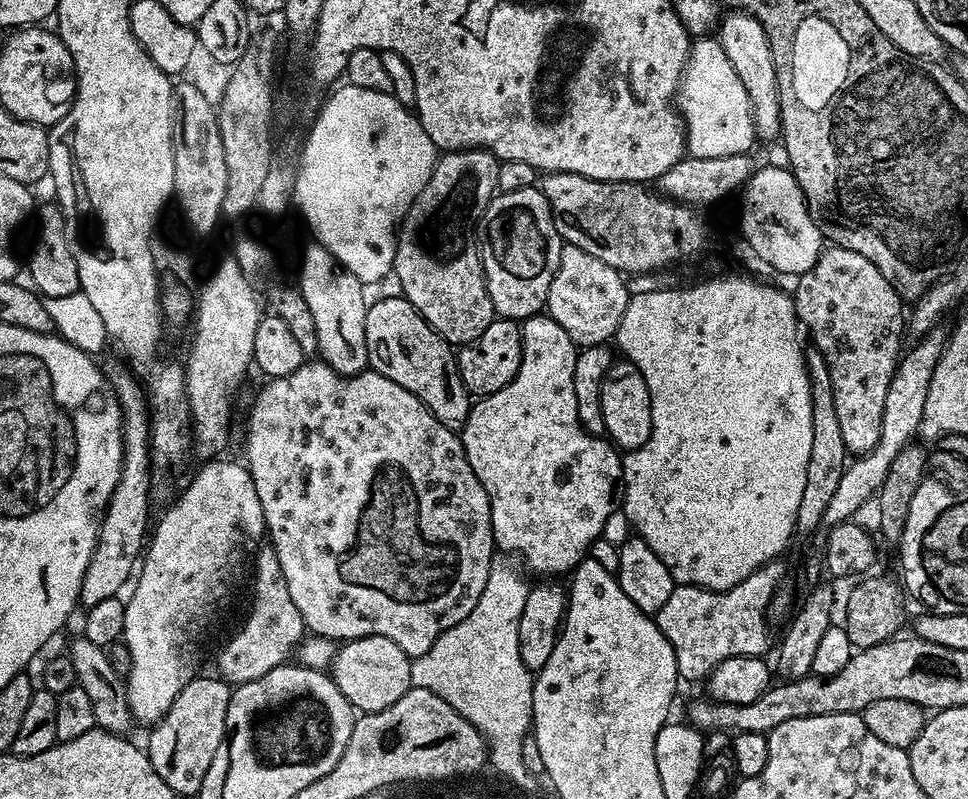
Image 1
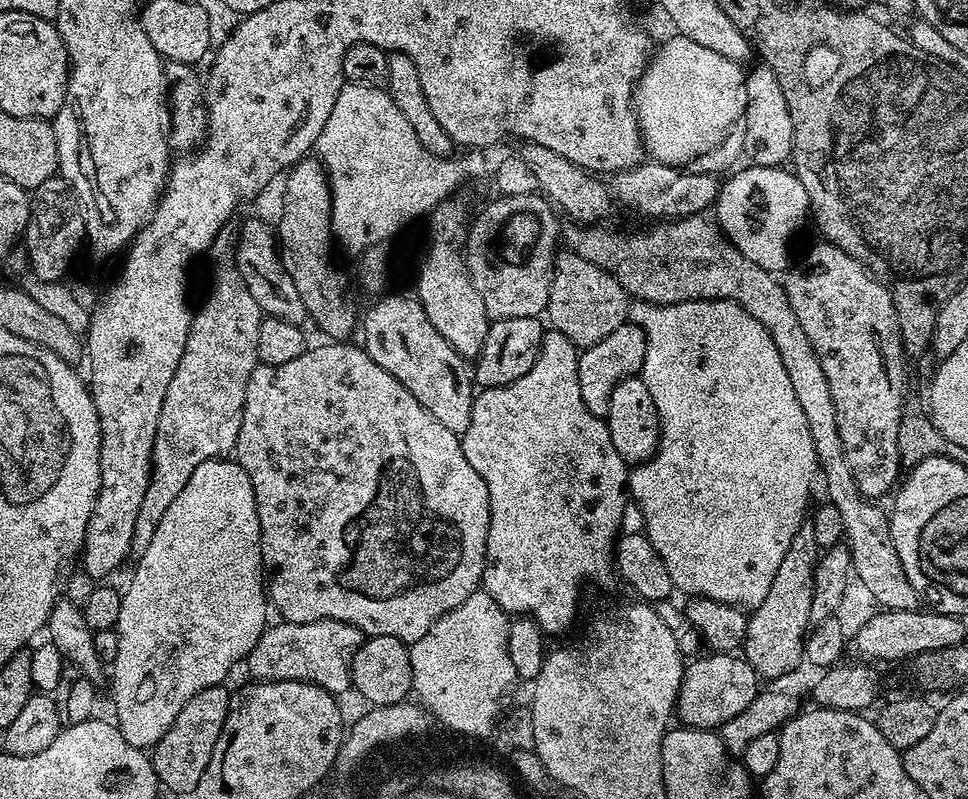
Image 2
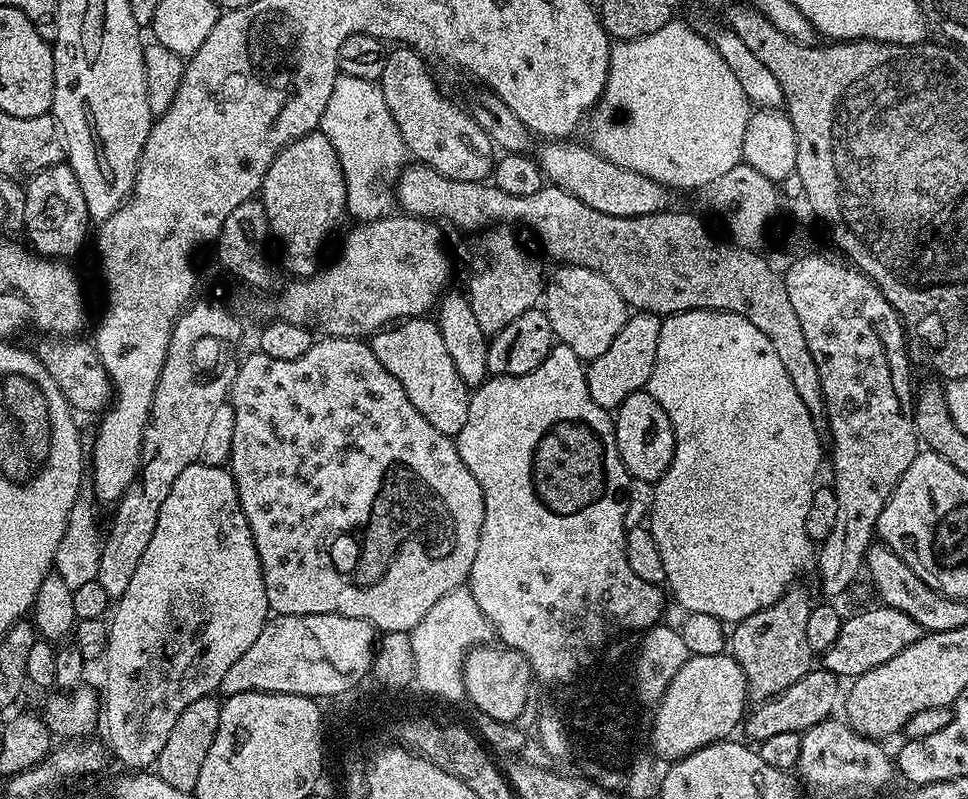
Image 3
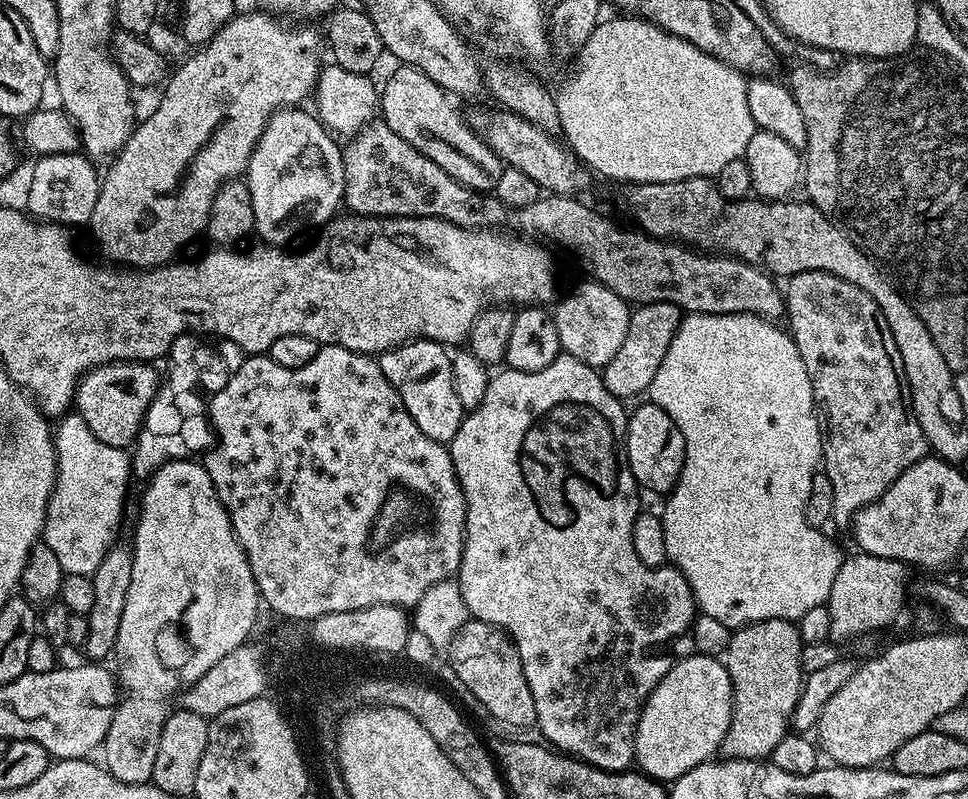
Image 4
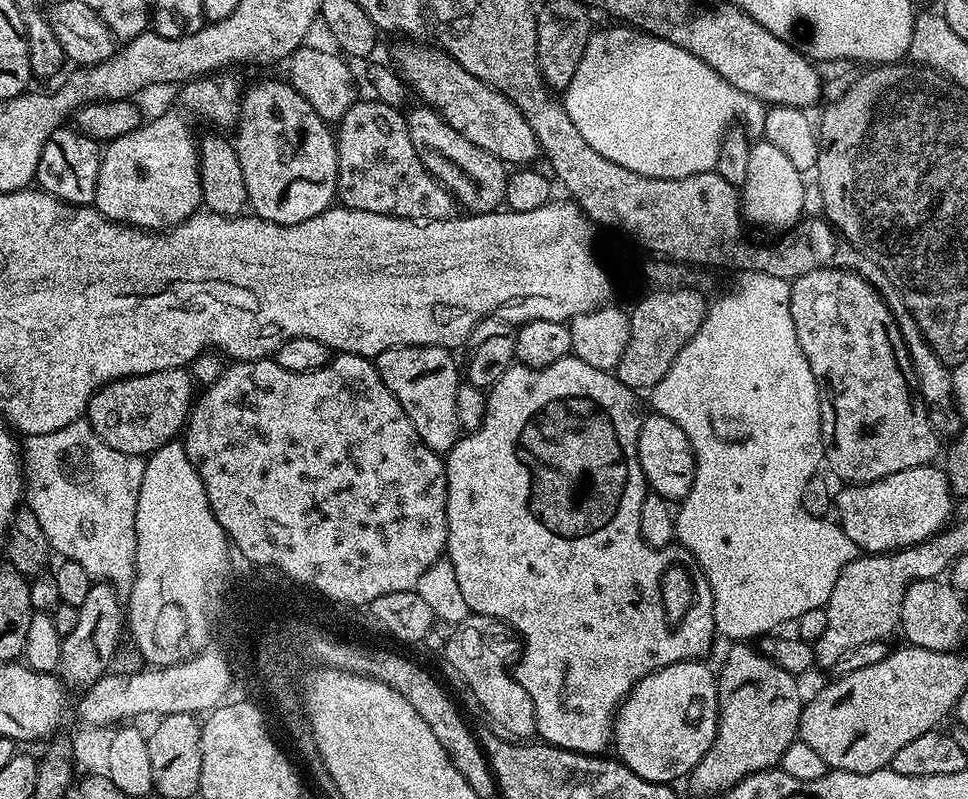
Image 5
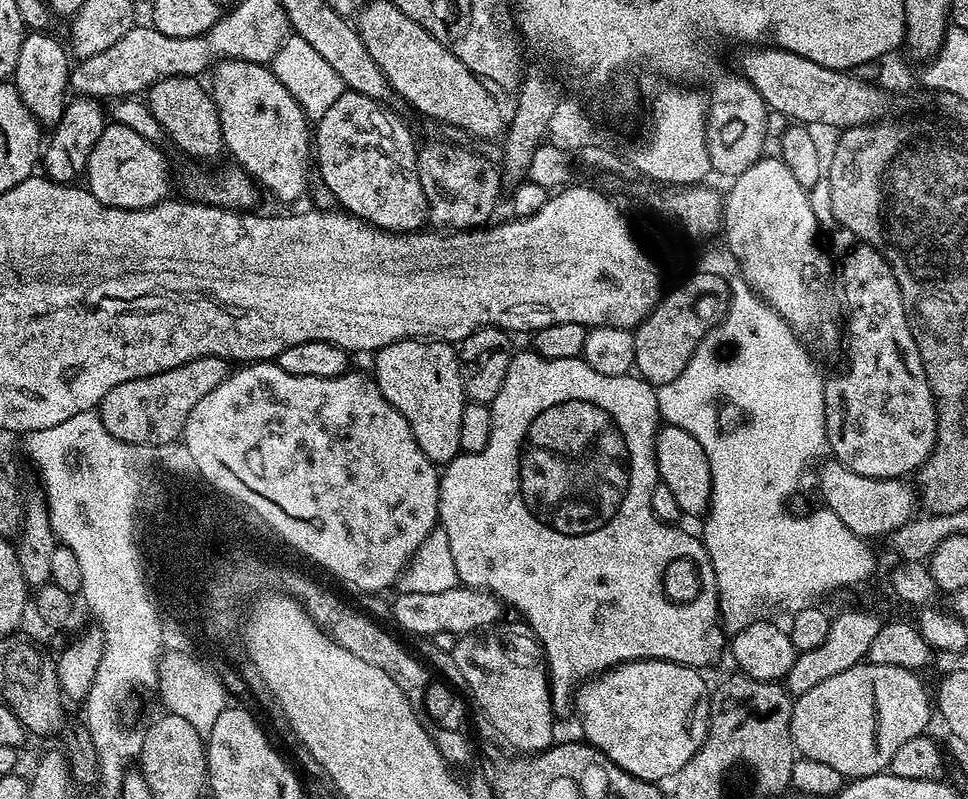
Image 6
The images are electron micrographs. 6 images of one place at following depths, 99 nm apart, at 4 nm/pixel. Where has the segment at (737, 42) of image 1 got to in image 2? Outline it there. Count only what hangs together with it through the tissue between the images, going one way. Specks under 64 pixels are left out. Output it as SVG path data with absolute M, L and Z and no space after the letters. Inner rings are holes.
M759 66L747 73L746 110L744 111L744 150L751 163L758 168L779 168L792 155L792 123L790 110L786 106L786 94L774 78L774 70Z

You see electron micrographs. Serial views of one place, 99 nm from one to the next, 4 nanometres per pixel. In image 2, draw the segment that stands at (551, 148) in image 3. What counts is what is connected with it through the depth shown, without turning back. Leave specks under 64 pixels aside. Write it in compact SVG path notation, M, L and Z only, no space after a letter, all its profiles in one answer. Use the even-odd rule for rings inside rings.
M641 162L625 172L614 172L610 176L610 191L617 205L625 204L644 216L656 216L652 218L664 222L707 213L707 208L709 211L715 205L720 185L721 181L713 173L693 172L655 162Z

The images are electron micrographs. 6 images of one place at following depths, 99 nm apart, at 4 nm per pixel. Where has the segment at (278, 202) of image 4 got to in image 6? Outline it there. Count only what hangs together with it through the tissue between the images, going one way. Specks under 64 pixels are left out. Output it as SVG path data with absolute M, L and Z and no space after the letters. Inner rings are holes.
M221 60L215 65L215 72L216 81L212 86L210 84L210 93L220 114L221 136L227 155L232 155L236 159L233 161L274 199L288 204L298 199L303 192L305 195L310 188L308 167L312 168L314 164L314 132L302 106L275 77L269 65L251 64L245 60Z

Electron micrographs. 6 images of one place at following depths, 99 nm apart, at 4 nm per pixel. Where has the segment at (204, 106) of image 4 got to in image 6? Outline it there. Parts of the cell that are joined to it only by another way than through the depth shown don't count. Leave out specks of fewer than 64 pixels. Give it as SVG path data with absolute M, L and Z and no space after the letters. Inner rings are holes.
M105 123L102 138L98 138L98 142L94 142L94 150L90 150L86 169L88 191L98 198L98 202L111 208L149 208L163 203L169 199L168 187L172 184L172 176L160 150L142 138L142 134L126 130L126 126Z

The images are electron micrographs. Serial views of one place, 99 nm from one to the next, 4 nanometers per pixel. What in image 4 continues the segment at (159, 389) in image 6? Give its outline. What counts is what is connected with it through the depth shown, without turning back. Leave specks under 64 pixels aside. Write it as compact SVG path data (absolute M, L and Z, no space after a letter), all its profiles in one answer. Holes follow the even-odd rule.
M115 360L91 370L81 378L76 387L74 412L85 419L97 439L112 447L127 449L135 445L144 427L144 418L151 408L162 381L161 373L155 372L148 362Z

